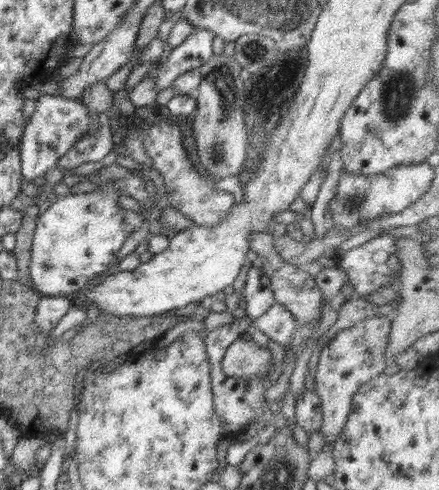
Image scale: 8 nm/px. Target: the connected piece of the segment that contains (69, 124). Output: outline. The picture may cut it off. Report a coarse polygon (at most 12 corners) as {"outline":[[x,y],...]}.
{"outline":[[36,99],[20,146],[21,178],[58,167],[91,124],[79,101]]}

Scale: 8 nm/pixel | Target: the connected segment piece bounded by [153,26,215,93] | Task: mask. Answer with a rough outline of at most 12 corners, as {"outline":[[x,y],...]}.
{"outline":[[193,26],[154,70],[155,90],[202,67],[214,54],[214,32]]}

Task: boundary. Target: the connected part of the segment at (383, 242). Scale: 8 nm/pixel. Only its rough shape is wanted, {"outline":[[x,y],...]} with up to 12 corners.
{"outline":[[386,233],[335,259],[354,297],[393,284],[401,263]]}

